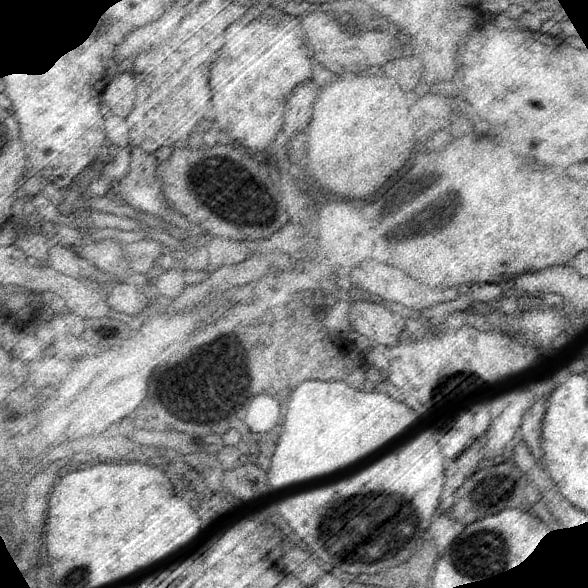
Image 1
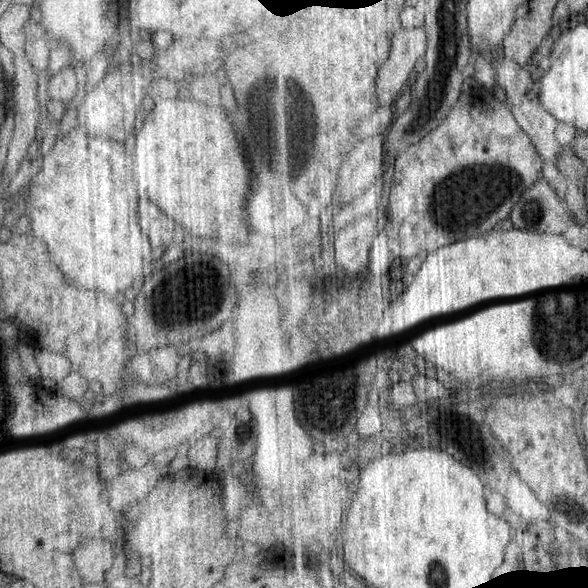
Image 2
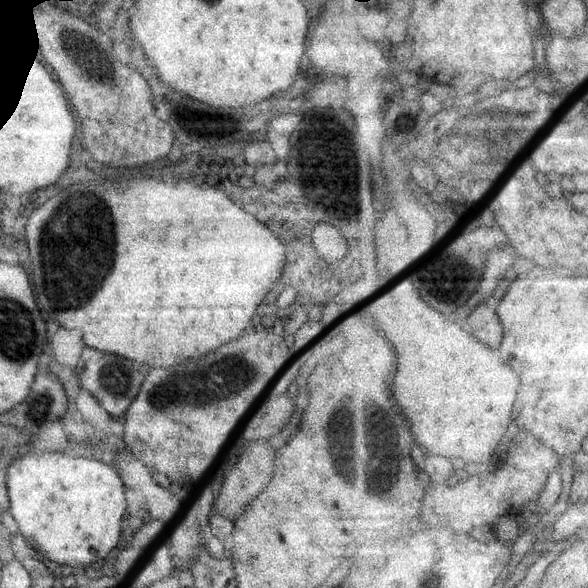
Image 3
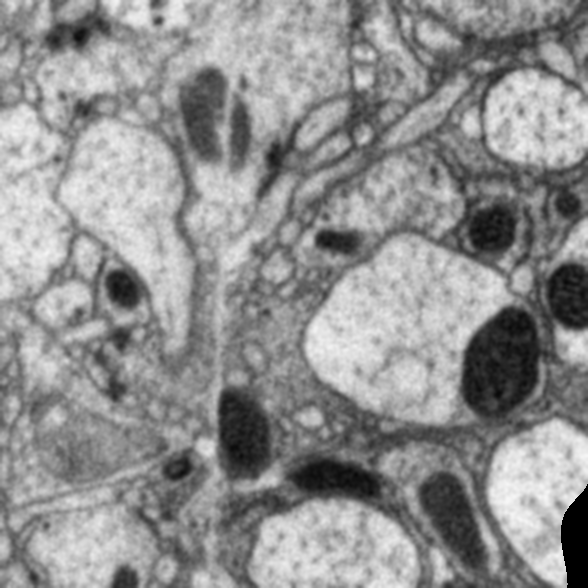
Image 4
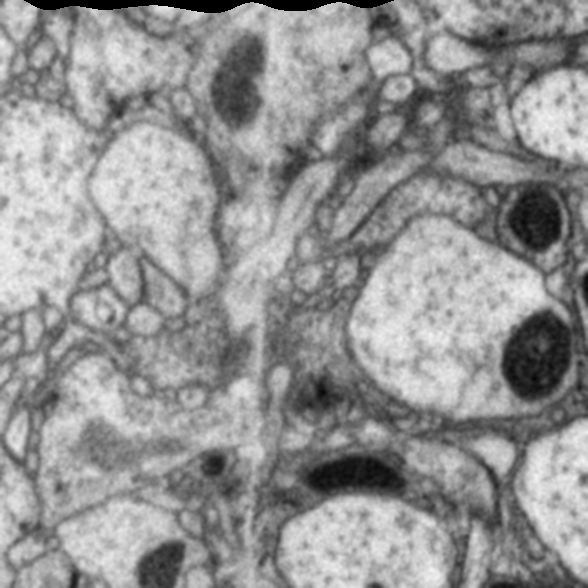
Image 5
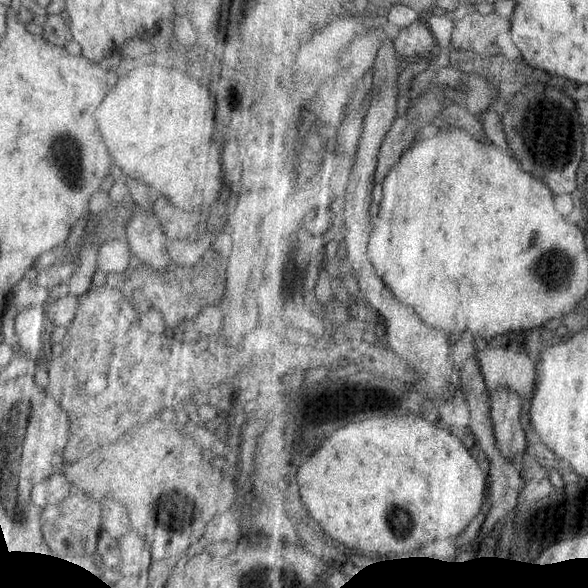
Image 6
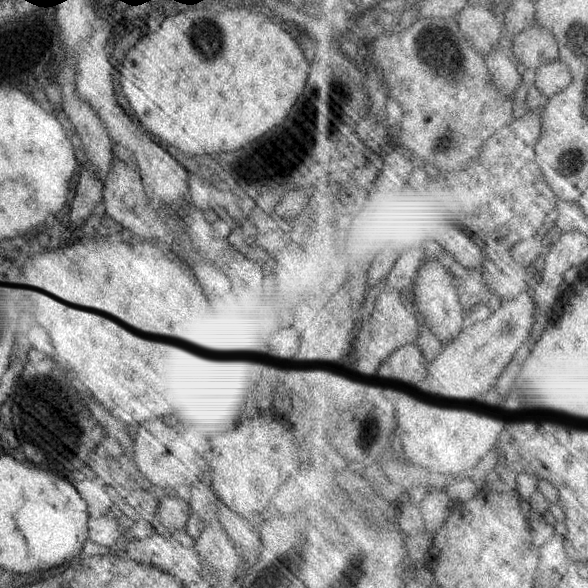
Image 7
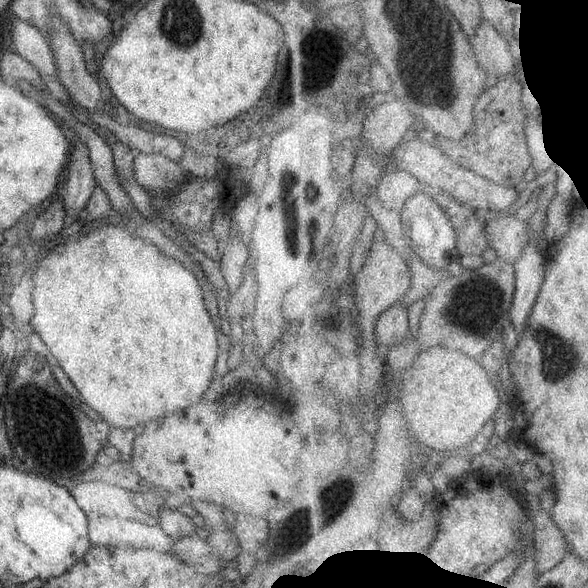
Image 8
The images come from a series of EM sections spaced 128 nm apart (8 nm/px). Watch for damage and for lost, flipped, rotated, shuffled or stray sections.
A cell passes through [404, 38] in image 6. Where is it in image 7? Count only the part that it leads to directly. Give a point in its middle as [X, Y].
[170, 515]

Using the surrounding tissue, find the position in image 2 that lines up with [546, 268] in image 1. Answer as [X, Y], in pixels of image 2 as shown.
[396, 54]

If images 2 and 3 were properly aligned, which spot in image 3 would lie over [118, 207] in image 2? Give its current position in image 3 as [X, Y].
[521, 352]

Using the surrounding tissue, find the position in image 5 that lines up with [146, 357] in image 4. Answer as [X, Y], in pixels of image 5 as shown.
[183, 361]

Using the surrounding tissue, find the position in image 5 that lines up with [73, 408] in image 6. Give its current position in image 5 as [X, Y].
[50, 463]

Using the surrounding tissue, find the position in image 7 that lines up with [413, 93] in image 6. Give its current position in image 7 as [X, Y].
[181, 442]

